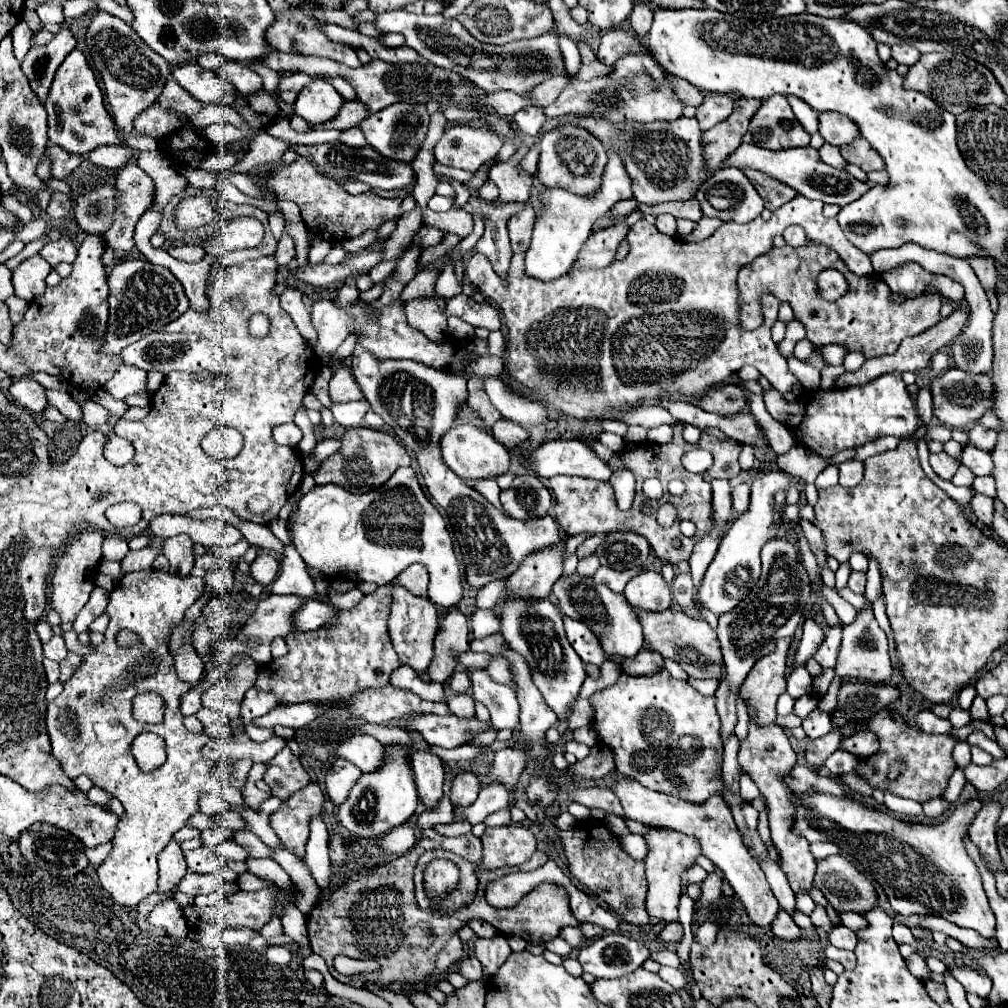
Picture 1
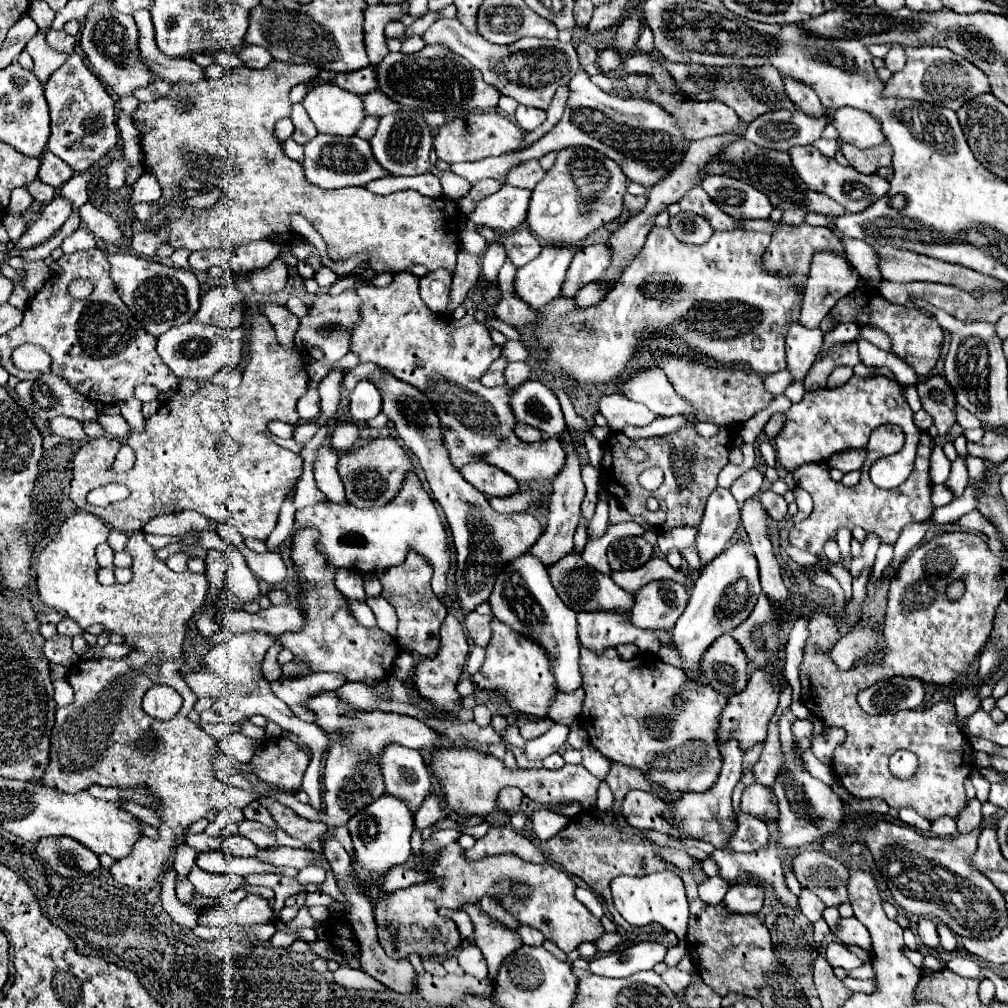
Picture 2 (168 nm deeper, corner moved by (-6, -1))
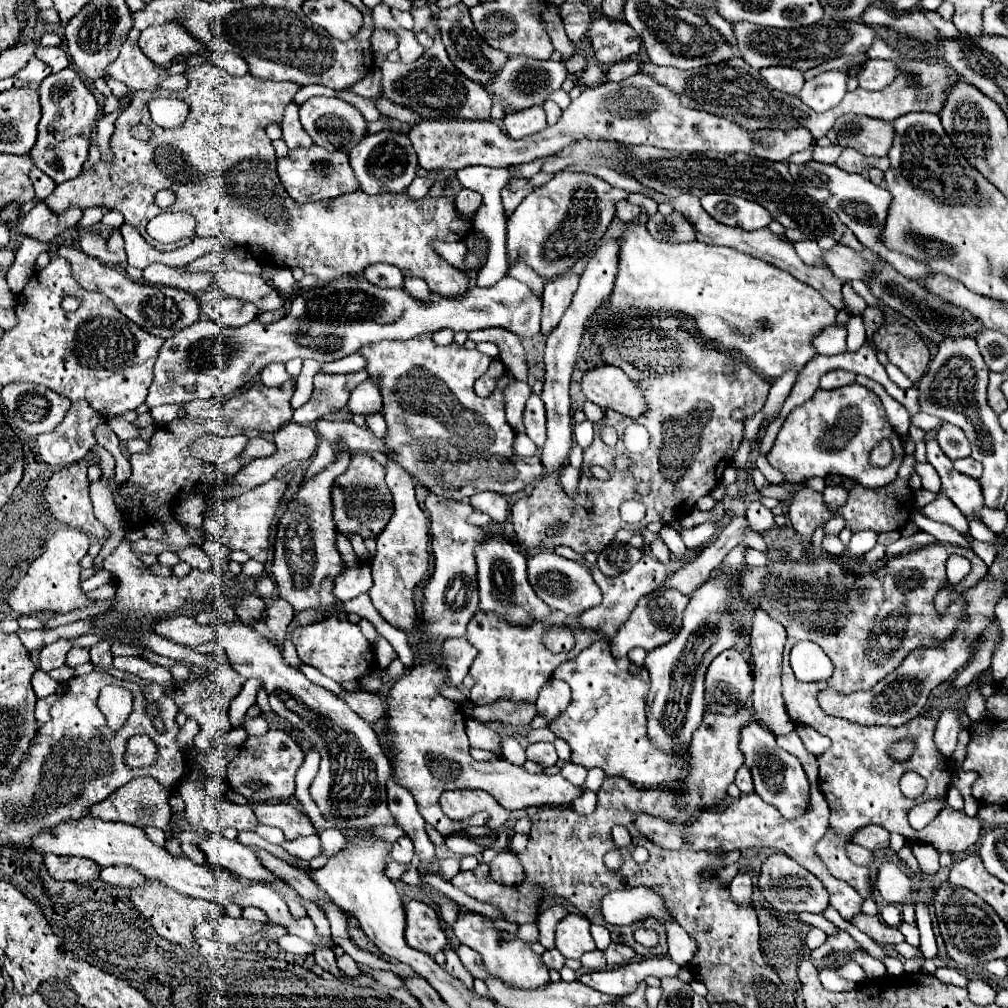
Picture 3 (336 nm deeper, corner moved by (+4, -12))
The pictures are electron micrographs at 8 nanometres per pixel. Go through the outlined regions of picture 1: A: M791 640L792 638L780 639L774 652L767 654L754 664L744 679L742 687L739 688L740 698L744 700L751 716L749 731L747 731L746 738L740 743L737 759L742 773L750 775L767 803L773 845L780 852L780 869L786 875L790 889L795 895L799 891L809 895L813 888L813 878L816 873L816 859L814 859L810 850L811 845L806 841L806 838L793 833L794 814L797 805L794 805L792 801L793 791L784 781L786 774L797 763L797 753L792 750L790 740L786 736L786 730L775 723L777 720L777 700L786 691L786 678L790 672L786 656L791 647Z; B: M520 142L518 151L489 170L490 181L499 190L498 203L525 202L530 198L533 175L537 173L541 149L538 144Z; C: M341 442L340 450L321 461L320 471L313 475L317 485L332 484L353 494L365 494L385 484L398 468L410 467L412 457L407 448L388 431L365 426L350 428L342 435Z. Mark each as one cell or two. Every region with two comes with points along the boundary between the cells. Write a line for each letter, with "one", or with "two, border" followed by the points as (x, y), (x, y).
A: two, border (751, 716), (762, 725), (774, 723)
B: two, border (530, 144), (520, 165), (532, 175)
C: one

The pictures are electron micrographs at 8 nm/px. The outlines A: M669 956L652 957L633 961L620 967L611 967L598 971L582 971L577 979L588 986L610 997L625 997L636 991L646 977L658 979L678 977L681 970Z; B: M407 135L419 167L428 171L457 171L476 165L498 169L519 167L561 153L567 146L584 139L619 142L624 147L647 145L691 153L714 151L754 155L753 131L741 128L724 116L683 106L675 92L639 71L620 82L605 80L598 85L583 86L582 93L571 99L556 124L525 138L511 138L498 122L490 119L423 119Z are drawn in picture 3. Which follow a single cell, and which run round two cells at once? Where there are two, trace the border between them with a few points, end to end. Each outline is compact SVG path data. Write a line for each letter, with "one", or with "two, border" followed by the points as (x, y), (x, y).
A: one
B: one

